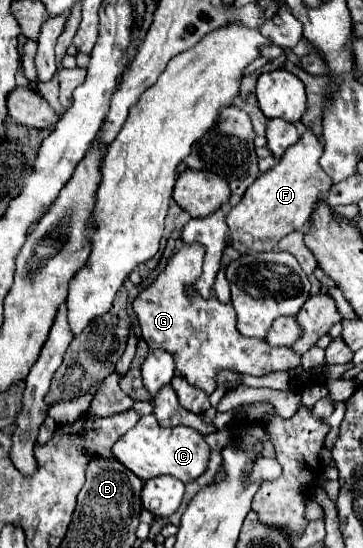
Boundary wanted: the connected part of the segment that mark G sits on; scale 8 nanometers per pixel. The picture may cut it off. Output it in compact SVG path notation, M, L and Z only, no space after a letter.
M180 245L180 249L168 259L166 269L134 299L132 309L136 313L142 339L148 343L148 351L168 351L182 377L190 385L204 389L208 395L216 389L218 369L234 369L248 375L296 369L302 355L292 353L292 347L272 347L264 339L248 339L240 335L236 327L236 311L230 303L220 303L216 295L208 299L194 295L188 297L188 287L194 285L202 273L202 259L204 245Z

